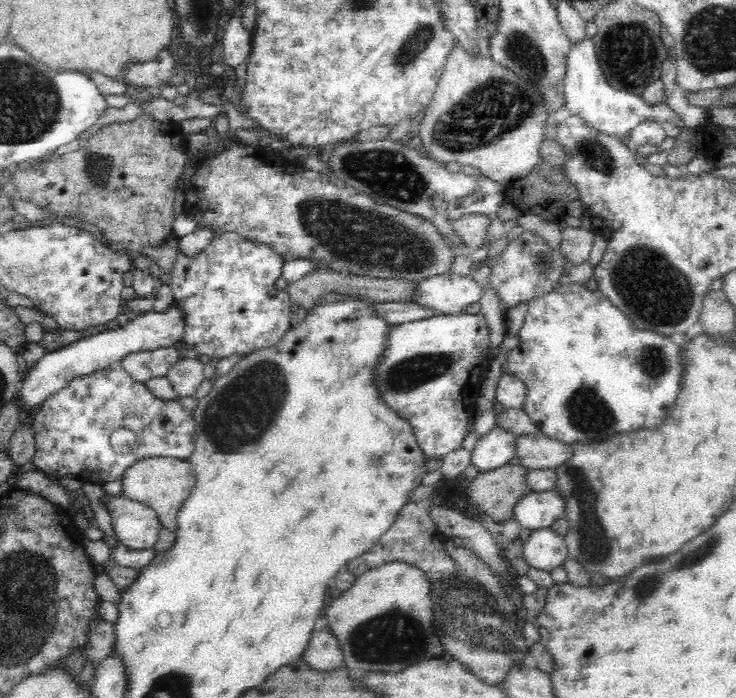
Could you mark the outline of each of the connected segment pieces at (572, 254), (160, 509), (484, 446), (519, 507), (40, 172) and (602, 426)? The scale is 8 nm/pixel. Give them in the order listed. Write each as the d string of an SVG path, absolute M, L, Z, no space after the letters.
M567 225L561 228L561 233L561 250L569 256L571 263L578 266L587 262L594 244L594 236L598 232Z
M172 457L143 458L124 472L121 482L122 494L154 508L160 517L162 527L172 531L178 529L176 516L197 483L191 462Z
M496 424L488 434L478 438L471 451L470 466L475 466L479 472L500 468L514 458L516 446L518 437Z
M560 489L534 492L516 502L514 517L521 529L548 528L565 516L566 499Z
M140 113L138 118L131 120L130 122L111 122L105 127L102 127L97 131L90 139L85 143L82 143L80 148L73 152L66 154L60 154L60 156L54 156L52 160L40 160L40 162L34 165L20 166L16 172L12 175L12 182L17 186L18 198L22 201L36 202L36 204L44 207L44 209L52 211L54 216L77 216L86 222L98 227L100 232L107 240L107 245L111 250L116 250L122 254L123 252L132 252L140 250L142 246L152 246L153 248L162 245L162 241L166 236L170 238L173 236L173 222L176 218L174 213L174 194L176 194L178 178L182 176L182 171L186 166L186 142L185 134L181 131L178 123L174 122L160 122L156 120L152 115L146 113Z
M563 282L553 292L527 302L528 311L523 327L518 332L520 344L510 350L506 358L506 366L511 375L516 376L528 386L528 400L522 406L532 421L540 427L544 435L557 441L572 444L592 444L592 442L604 442L616 434L624 432L640 432L640 430L658 430L664 426L668 418L669 410L674 410L676 400L683 384L683 347L672 342L669 336L657 333L653 330L637 328L620 310L616 309L609 298L600 291L587 290L582 283Z

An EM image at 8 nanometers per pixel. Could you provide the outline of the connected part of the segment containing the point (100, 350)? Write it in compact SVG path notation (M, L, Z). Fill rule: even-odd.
M173 304L162 314L153 311L142 313L135 319L129 320L122 328L106 329L87 337L80 337L61 349L46 352L32 368L25 371L20 390L16 392L16 396L20 397L24 416L30 417L36 407L68 386L75 378L88 376L96 370L122 366L128 354L173 346L175 342L182 340L184 326L184 318L181 317L180 309Z

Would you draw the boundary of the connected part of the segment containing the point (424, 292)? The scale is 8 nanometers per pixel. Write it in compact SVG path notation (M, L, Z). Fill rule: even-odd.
M451 270L420 282L416 302L436 308L439 315L462 314L464 308L478 303L484 291L470 275L461 276Z

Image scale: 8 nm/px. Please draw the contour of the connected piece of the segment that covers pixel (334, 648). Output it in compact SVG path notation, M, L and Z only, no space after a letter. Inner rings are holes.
M321 623L311 634L310 642L301 655L304 661L318 670L340 668L343 662L342 647L331 627Z

